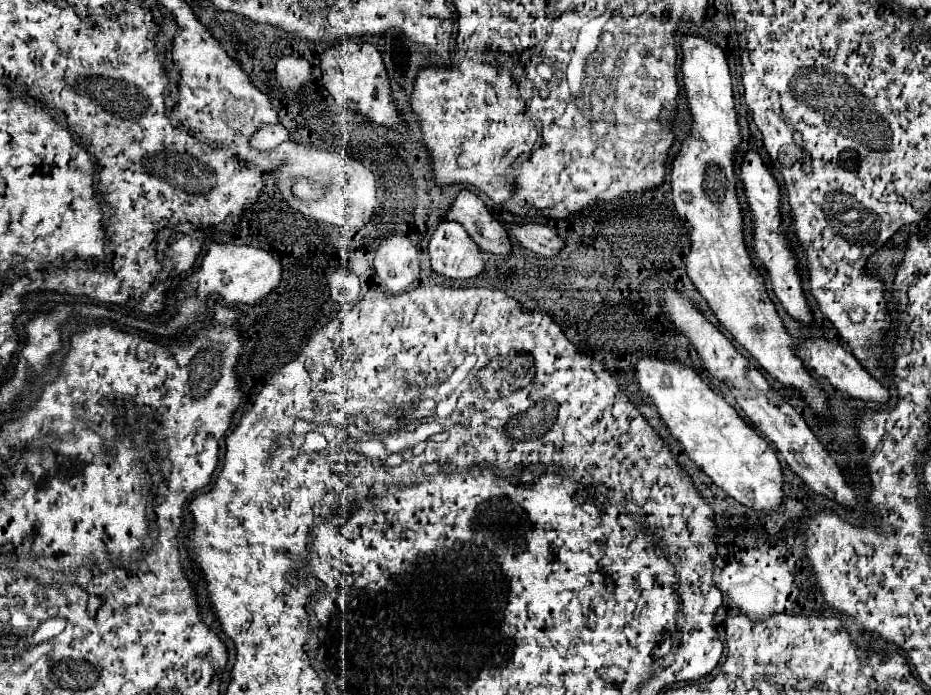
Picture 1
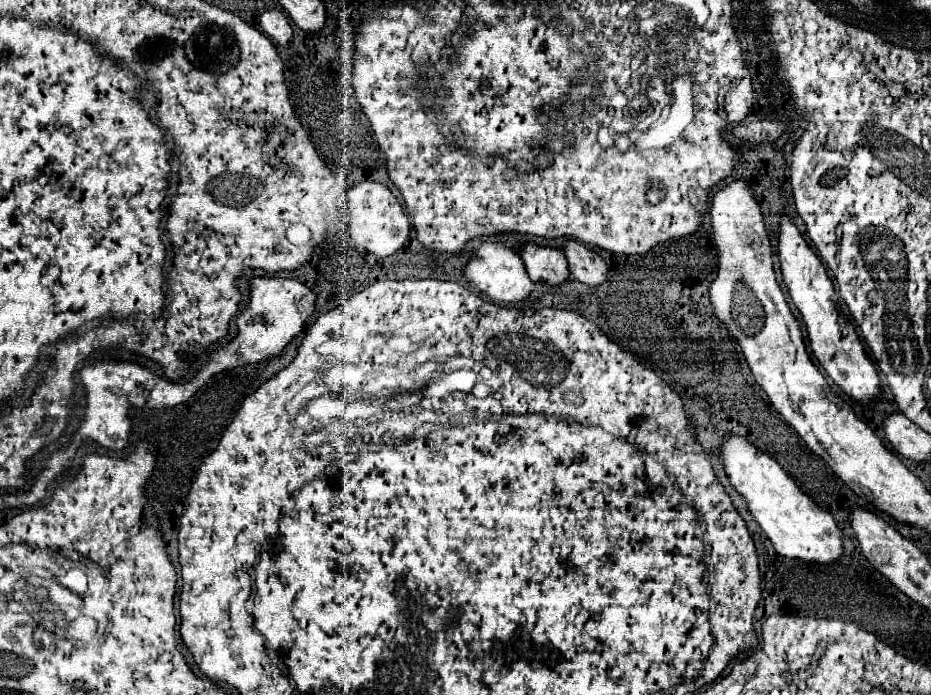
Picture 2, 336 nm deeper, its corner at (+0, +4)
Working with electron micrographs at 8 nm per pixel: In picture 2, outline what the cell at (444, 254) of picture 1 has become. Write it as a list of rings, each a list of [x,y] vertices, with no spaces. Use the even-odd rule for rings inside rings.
[[[482,242],[474,250],[474,256],[468,260],[468,264],[464,266],[462,276],[494,302],[520,302],[534,290],[534,284],[528,278],[520,262],[520,256],[498,242]]]

